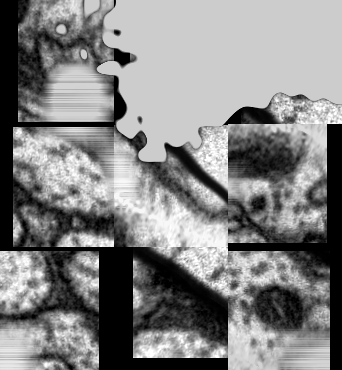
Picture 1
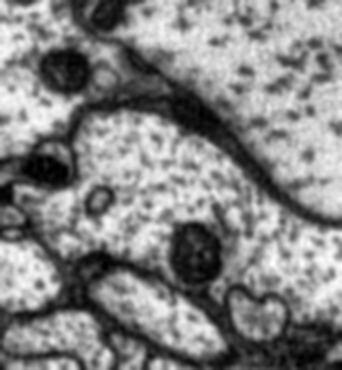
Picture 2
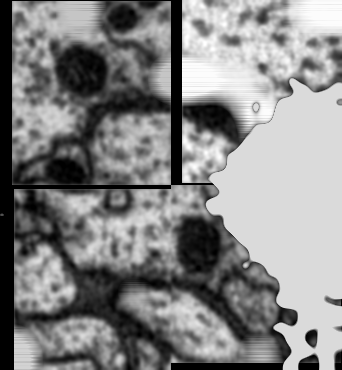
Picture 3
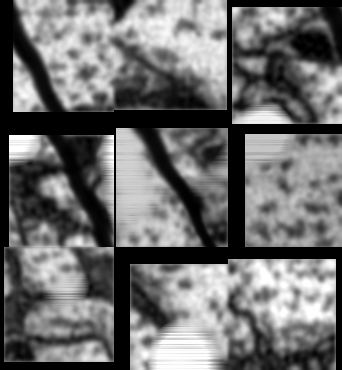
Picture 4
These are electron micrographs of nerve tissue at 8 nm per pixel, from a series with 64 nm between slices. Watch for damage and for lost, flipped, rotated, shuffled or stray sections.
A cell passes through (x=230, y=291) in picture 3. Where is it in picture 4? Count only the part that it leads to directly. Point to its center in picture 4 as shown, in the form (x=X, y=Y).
(x=233, y=331)

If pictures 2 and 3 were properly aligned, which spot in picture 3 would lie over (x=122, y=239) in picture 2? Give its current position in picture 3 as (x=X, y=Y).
(x=135, y=242)

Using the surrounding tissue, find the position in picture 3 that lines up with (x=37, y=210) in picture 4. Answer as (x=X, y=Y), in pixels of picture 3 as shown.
(x=142, y=332)

